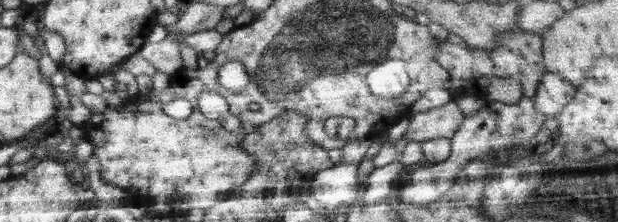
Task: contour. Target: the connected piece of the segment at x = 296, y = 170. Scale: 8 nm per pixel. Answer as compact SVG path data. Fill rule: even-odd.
M285 111L284 114L276 116L272 121L258 127L254 132L248 133L241 144L243 151L255 158L255 169L250 178L238 187L240 192L262 192L266 188L284 190L292 188L296 180L312 180L312 176L318 170L334 167L330 160L329 151L318 144L313 144L310 138L305 136L305 129L308 127L306 118L296 112Z

